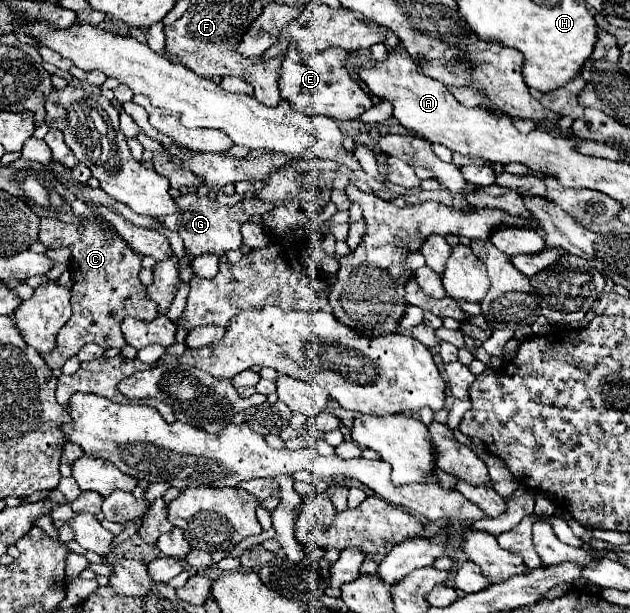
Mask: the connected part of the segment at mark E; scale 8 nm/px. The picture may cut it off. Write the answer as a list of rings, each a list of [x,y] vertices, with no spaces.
[[[289,45],[283,59],[283,67],[281,67],[281,81],[279,81],[281,97],[289,99],[289,103],[295,109],[301,109],[305,113],[327,115],[341,121],[359,117],[373,103],[371,103],[369,93],[363,91],[355,79],[351,79],[345,67],[347,57],[349,53],[345,53],[343,49],[327,49],[327,51],[307,57],[307,55],[297,53],[295,45]]]

